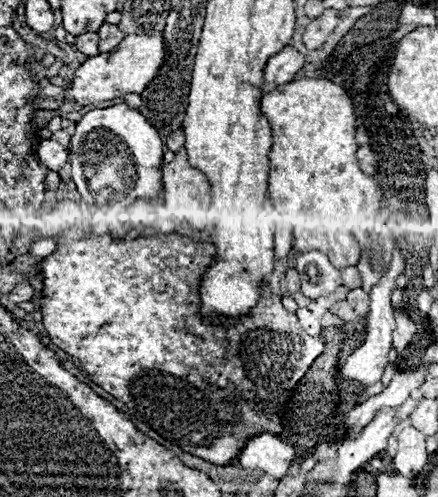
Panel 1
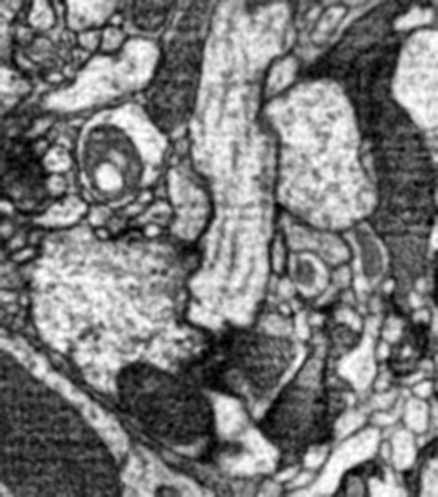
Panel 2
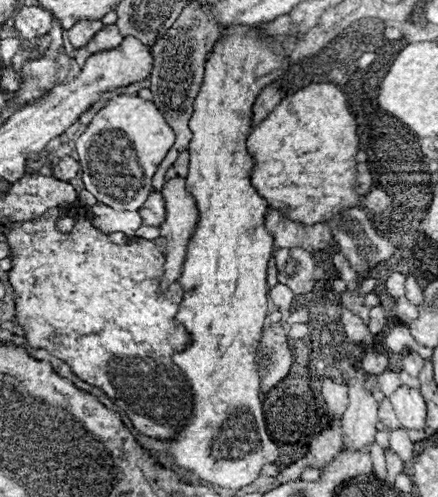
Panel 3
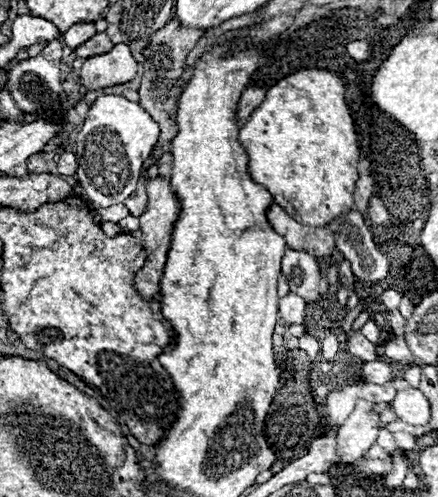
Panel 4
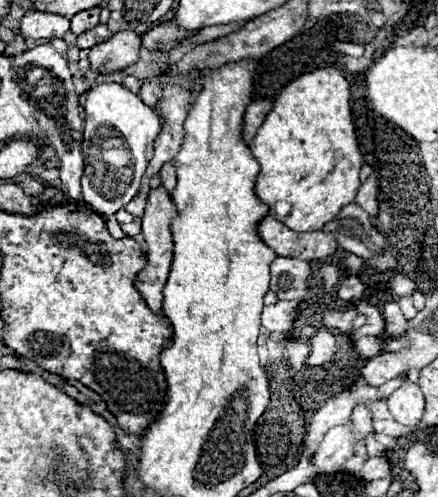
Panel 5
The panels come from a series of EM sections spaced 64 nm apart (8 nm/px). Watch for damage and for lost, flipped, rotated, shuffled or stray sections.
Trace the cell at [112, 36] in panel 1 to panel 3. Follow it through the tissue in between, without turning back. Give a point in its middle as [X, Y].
[109, 37]

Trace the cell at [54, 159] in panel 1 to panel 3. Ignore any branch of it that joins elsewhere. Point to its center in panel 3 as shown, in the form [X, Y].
[65, 172]

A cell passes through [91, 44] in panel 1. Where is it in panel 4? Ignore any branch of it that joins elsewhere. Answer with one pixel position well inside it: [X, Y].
[78, 33]

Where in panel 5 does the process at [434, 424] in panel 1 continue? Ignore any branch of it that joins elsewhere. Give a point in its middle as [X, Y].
[406, 405]

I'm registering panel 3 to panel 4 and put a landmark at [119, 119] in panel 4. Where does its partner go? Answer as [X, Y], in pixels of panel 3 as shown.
[130, 119]

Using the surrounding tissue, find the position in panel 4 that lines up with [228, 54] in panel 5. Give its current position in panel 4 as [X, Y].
[218, 58]

